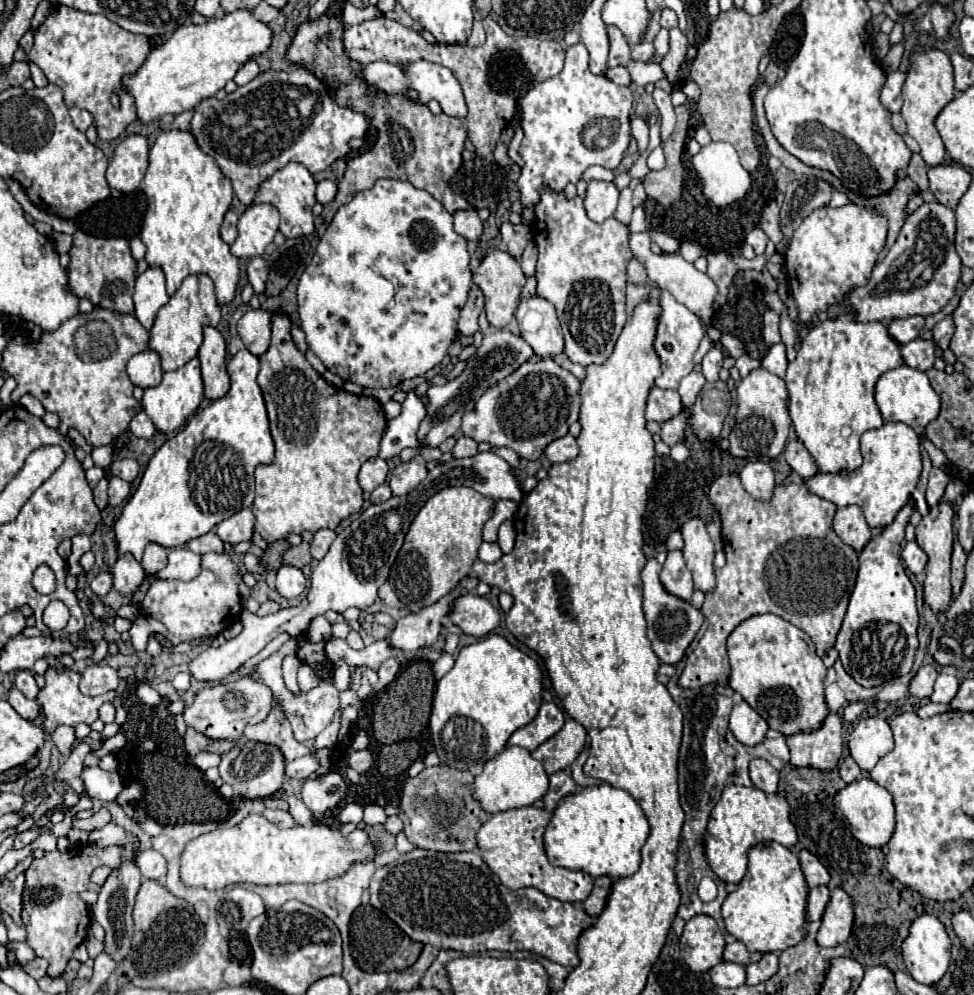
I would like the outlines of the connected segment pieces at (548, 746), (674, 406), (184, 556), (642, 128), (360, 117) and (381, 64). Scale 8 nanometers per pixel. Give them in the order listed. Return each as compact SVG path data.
M566 719L564 727L554 737L550 737L532 751L532 757L542 761L546 773L552 775L556 771L566 769L578 757L584 743L586 743L584 727L578 725L574 719Z
M658 387L650 389L648 403L646 403L646 419L648 421L662 423L680 411L682 411L682 403L680 403L678 391L664 391Z
M170 549L168 565L153 575L158 579L182 579L190 581L200 573L200 555L192 553L190 549Z
M634 113L632 121L630 121L630 127L632 127L630 135L636 139L638 151L644 153L648 149L648 125L646 125L646 121Z
M296 65L296 67L290 69L290 71L266 71L266 73L260 73L254 81L250 81L250 83L244 85L244 87L238 87L234 93L230 93L230 95L228 95L226 99L222 99L222 101L214 99L214 97L200 101L198 107L194 109L194 117L192 117L192 121L190 121L190 133L194 135L198 147L200 147L206 155L210 155L210 157L216 159L216 165L220 167L222 175L232 181L232 189L234 189L234 193L238 195L238 199L240 199L244 205L250 205L250 203L252 203L256 185L258 185L264 177L270 177L274 171L282 169L284 165L288 165L288 163L292 163L292 161L302 163L312 175L316 175L316 173L324 171L326 167L330 167L336 159L344 159L344 157L350 153L350 145L348 145L350 139L352 139L352 137L360 137L360 139L362 139L362 137L368 133L368 127L370 127L370 117L368 117L366 113L358 113L358 111L350 109L348 105L346 105L346 107L340 107L340 105L334 101L334 95L330 93L326 81L324 81L322 77L318 77L316 73L308 71L306 67L300 67L300 65Z
M424 59L408 63L404 69L400 65L394 65L390 61L374 61L364 65L362 69L362 79L366 81L366 85L376 91L376 93L384 93L384 95L402 95L408 97L408 91L414 89L418 91L418 103L420 105L428 105L428 101L436 99L442 107L442 111L450 117L466 117L468 109L466 109L466 101L464 101L464 93L460 89L460 83L456 81L456 77L452 75L452 71L448 67L436 65L436 63L428 63Z

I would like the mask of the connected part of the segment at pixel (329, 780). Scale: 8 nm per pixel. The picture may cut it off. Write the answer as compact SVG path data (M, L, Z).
M326 773L306 779L302 787L302 801L320 819L328 809L334 809L346 795L346 783L340 773Z

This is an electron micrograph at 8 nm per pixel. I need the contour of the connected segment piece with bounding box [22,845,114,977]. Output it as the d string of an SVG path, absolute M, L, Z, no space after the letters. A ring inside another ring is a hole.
M84 845L84 847L70 847L68 851L60 853L46 853L42 859L34 859L32 865L26 871L26 887L24 887L24 907L22 907L22 921L24 927L28 931L28 939L26 943L36 951L38 957L48 959L50 967L48 967L48 975L50 977L58 977L64 973L68 961L72 959L74 949L86 939L88 935L88 925L90 925L90 911L88 905L82 901L80 893L88 891L88 889L98 889L92 881L90 875L96 867L108 865L114 869L114 847L96 847L96 845Z

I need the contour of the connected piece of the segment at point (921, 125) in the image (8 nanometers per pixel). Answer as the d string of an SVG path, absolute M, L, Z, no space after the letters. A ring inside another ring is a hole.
M916 49L912 53L912 63L908 69L906 83L904 83L904 107L900 113L906 121L908 135L918 141L920 155L928 167L940 165L946 157L946 149L934 127L934 121L938 113L954 99L954 95L956 91L954 91L954 75L952 75L950 57L938 49Z

